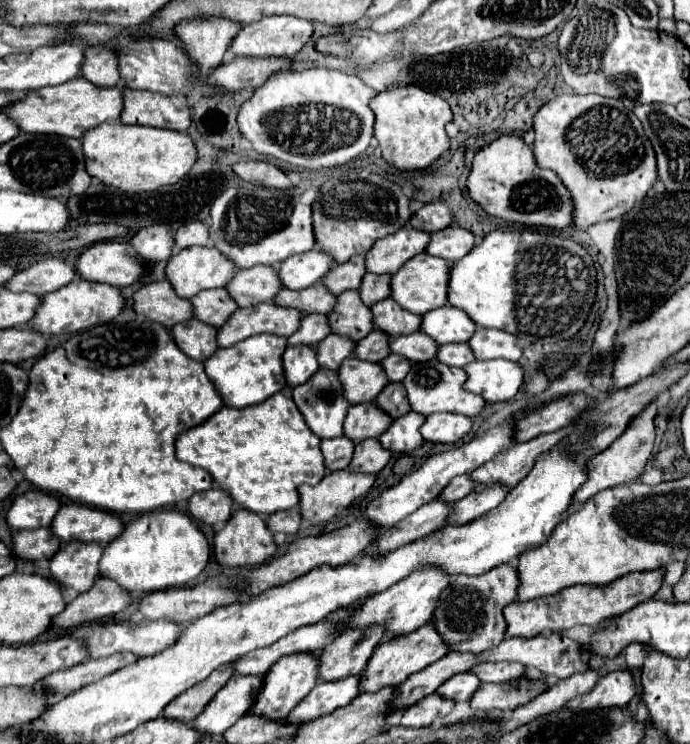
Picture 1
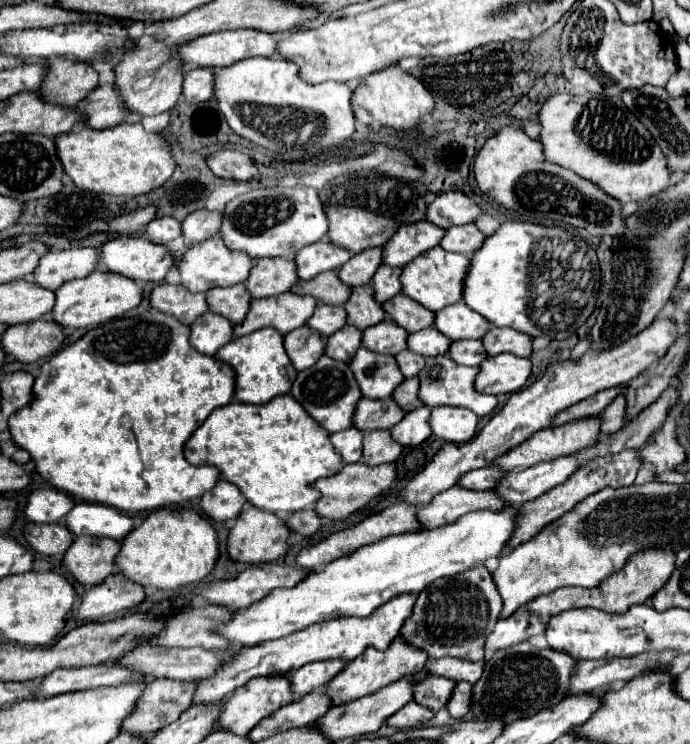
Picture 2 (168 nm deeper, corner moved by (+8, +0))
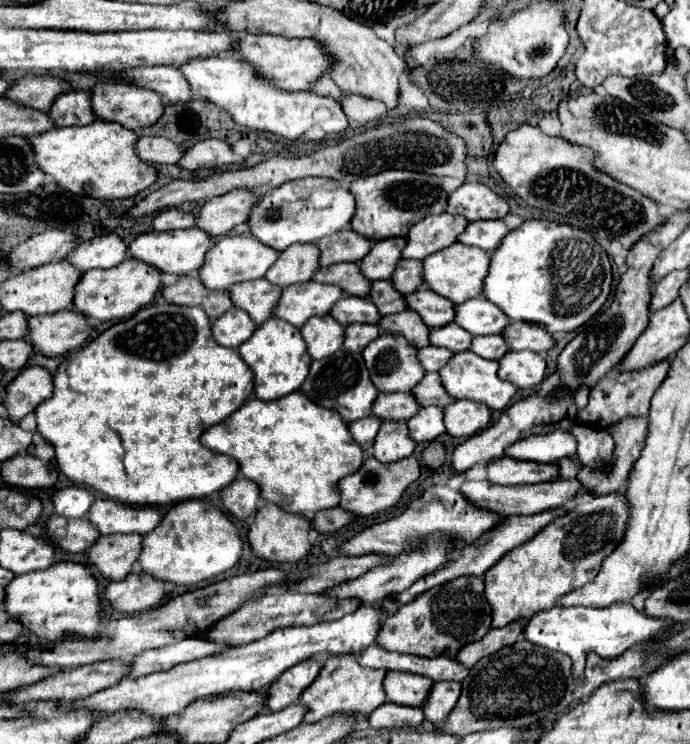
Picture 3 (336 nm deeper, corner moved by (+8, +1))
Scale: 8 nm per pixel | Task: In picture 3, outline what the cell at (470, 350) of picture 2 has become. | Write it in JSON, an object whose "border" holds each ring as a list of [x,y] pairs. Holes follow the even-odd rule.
{"border":[[[500,334],[474,338],[470,350],[476,352],[478,356],[482,356],[482,358],[488,358],[488,360],[500,360],[500,358],[508,352],[506,340],[504,340],[504,336],[500,336]]]}

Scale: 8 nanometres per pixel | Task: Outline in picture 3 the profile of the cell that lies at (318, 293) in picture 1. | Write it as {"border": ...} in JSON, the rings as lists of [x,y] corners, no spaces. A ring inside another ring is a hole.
{"border":[[[346,262],[320,268],[314,274],[314,280],[322,284],[336,284],[352,296],[368,296],[372,284],[372,280],[366,280],[366,276],[362,276],[358,264],[346,264]]]}

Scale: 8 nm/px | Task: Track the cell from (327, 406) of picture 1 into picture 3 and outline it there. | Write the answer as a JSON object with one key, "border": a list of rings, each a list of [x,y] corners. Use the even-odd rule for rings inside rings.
{"border":[[[338,350],[336,354],[314,360],[310,366],[310,374],[306,382],[300,388],[310,400],[324,408],[336,410],[346,422],[360,420],[364,416],[372,414],[372,402],[378,398],[378,390],[374,388],[368,368],[364,366],[362,354],[360,352],[348,352],[348,350]]]}

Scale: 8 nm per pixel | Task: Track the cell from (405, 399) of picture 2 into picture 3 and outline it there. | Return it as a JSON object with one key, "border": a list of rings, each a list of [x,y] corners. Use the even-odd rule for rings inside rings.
{"border":[[[428,372],[428,374],[422,378],[422,382],[420,382],[412,392],[414,392],[414,396],[418,398],[418,402],[420,402],[422,406],[434,404],[434,406],[444,408],[444,406],[448,406],[448,404],[454,402],[452,396],[446,396],[446,390],[442,388],[442,382],[440,382],[438,372]]]}

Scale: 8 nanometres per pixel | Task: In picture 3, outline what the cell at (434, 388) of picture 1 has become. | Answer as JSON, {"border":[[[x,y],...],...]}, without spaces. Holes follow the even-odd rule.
{"border":[[[470,350],[466,352],[458,352],[448,364],[446,368],[440,370],[440,376],[442,376],[442,384],[444,388],[448,390],[450,396],[454,396],[456,400],[476,400],[476,402],[484,402],[490,406],[490,410],[504,410],[508,406],[508,402],[512,400],[512,396],[516,394],[516,386],[502,380],[498,376],[498,362],[496,360],[486,360]]]}

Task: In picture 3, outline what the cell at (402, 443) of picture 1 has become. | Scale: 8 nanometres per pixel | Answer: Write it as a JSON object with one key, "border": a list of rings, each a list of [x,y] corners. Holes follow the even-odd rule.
{"border":[[[426,406],[408,422],[408,426],[410,426],[410,436],[416,442],[432,442],[434,438],[446,432],[444,410],[438,406]]]}

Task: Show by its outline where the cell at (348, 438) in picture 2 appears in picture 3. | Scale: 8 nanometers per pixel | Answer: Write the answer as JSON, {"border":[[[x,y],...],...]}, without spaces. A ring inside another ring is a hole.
{"border":[[[366,416],[362,420],[356,420],[350,424],[350,432],[354,436],[354,440],[366,450],[370,452],[372,450],[372,444],[374,444],[374,436],[378,434],[378,428],[380,428],[382,420],[378,420],[376,416]]]}

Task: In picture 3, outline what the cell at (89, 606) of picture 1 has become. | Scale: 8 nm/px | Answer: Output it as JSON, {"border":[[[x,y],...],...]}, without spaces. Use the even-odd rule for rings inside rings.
{"border":[[[138,568],[122,582],[110,582],[104,594],[104,598],[114,606],[114,610],[122,614],[134,614],[158,608],[164,596],[166,596],[166,582]]]}

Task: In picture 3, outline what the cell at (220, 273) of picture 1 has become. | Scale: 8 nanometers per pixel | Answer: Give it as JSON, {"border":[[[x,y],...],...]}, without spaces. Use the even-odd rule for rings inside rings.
{"border":[[[224,236],[206,254],[206,260],[204,260],[202,268],[198,270],[198,276],[200,276],[200,280],[206,288],[226,290],[232,284],[238,284],[238,282],[244,282],[244,280],[264,278],[264,274],[278,260],[278,256],[280,256],[280,252],[276,248],[270,248],[270,246],[262,244],[254,236]]]}

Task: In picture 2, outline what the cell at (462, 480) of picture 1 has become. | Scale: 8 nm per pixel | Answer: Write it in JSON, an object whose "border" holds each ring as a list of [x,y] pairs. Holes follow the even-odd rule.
{"border":[[[486,467],[486,469],[478,469],[474,473],[466,473],[466,477],[462,477],[462,481],[458,481],[458,485],[462,485],[464,489],[470,489],[470,491],[486,491],[486,489],[492,489],[500,477],[502,477],[500,469]]]}

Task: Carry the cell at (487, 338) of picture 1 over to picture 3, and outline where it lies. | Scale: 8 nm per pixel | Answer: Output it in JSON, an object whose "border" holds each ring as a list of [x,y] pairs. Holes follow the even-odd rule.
{"border":[[[512,322],[510,326],[506,326],[502,336],[506,338],[510,350],[532,350],[546,354],[556,346],[554,338],[546,328],[530,322]]]}

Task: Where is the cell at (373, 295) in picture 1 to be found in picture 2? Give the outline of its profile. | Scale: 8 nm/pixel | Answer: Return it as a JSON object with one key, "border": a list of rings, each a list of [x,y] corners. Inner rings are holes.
{"border":[[[380,265],[378,271],[372,277],[372,291],[374,291],[374,299],[378,303],[394,297],[396,293],[400,293],[400,271],[402,269],[392,269],[386,265]]]}

